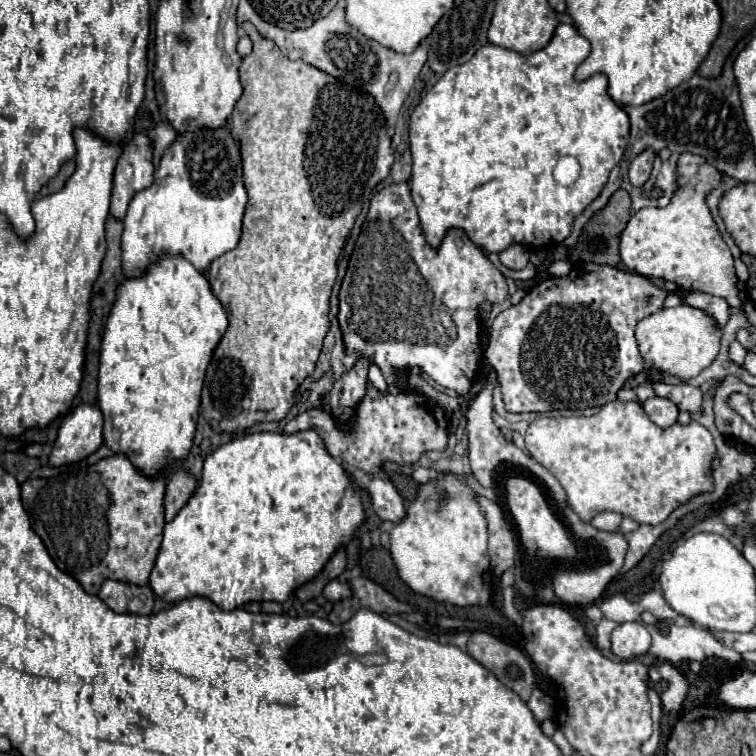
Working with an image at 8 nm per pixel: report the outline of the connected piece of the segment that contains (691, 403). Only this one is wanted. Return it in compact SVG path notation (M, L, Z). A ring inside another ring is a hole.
M654 383L654 391L658 397L664 397L676 403L680 411L688 411L690 415L702 413L702 391L698 387L692 387L688 383L682 383L682 385Z

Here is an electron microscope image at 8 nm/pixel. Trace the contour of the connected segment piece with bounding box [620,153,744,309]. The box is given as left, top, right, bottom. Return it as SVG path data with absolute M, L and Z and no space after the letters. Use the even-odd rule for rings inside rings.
M684 153L678 159L678 177L680 191L668 207L644 207L630 217L620 237L622 263L632 273L672 281L680 289L710 293L726 299L730 307L742 309L744 303L740 301L736 289L738 279L734 273L732 253L704 201L704 195L712 187L720 185L722 175L714 167L708 167L708 163L704 163L698 155Z

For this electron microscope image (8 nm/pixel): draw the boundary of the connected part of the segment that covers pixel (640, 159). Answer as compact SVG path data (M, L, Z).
M644 151L638 157L634 157L634 161L630 163L630 173L628 173L630 183L634 187L642 187L648 181L650 171L652 171L652 161L654 161L652 151Z

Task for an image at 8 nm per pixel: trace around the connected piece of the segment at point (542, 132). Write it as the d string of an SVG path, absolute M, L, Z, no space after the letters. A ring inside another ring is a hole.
M560 23L552 41L544 49L530 53L528 57L520 57L520 53L492 45L492 43L480 47L468 63L448 69L442 75L442 79L432 87L432 91L420 101L420 105L410 115L410 141L412 141L412 159L414 159L410 181L412 181L412 199L414 199L414 205L418 207L420 225L432 247L438 247L440 239L446 235L450 227L464 229L468 237L472 239L472 243L476 243L484 251L494 251L494 253L498 253L498 249L504 249L512 243L520 243L524 247L542 247L552 241L560 243L568 237L574 217L580 215L600 195L604 183L608 181L608 173L622 159L624 149L628 145L628 133L630 133L630 121L626 111L618 107L606 93L606 85L608 85L606 79L588 79L588 81L574 79L574 71L578 63L582 63L588 55L590 55L590 43L572 25ZM564 155L572 155L580 163L580 177L576 179L572 187L562 187L552 177L552 171L558 159Z

